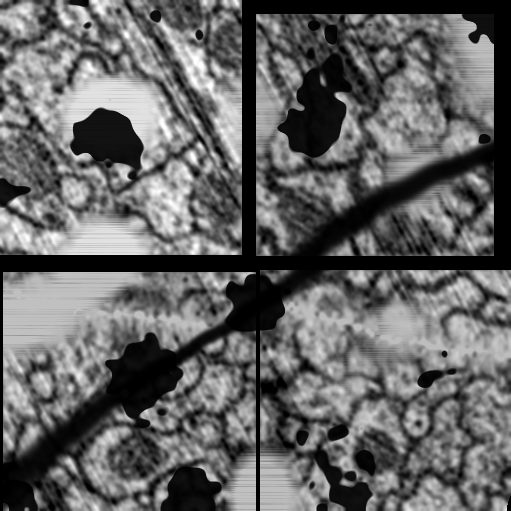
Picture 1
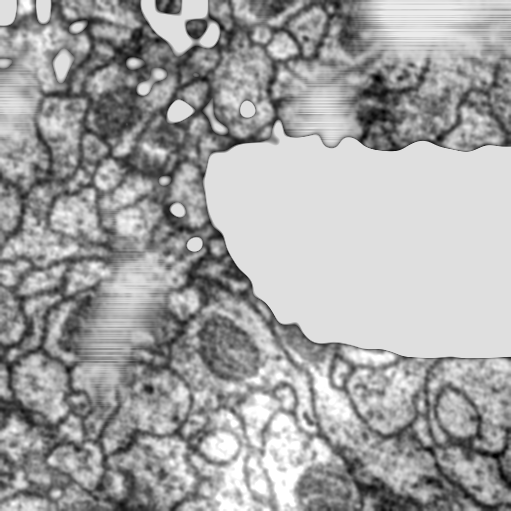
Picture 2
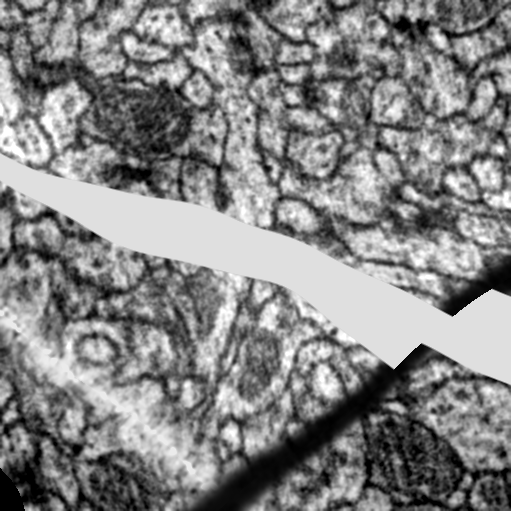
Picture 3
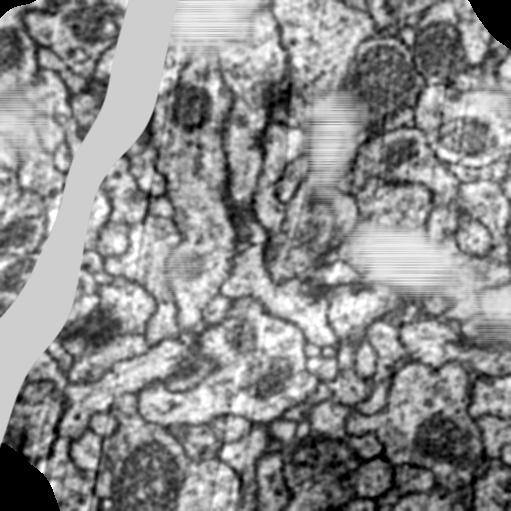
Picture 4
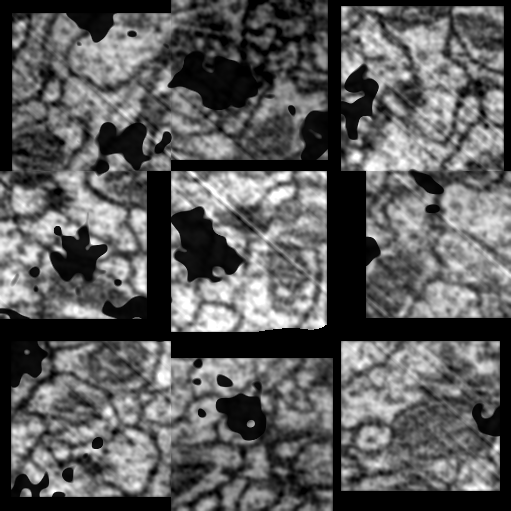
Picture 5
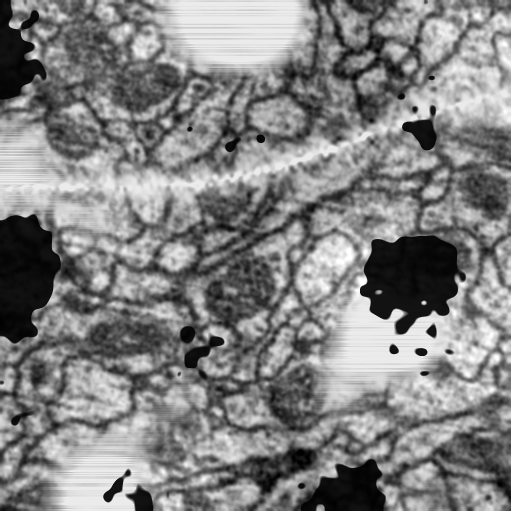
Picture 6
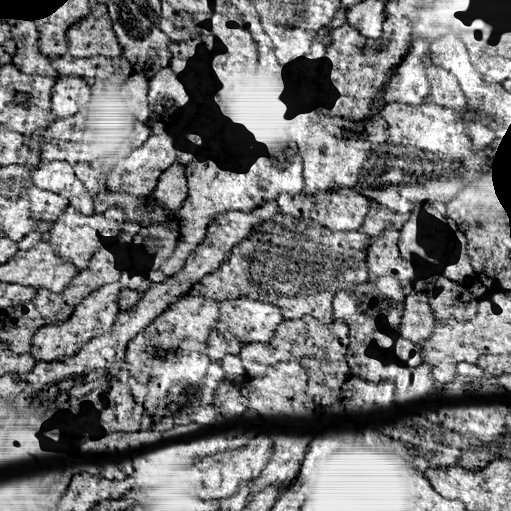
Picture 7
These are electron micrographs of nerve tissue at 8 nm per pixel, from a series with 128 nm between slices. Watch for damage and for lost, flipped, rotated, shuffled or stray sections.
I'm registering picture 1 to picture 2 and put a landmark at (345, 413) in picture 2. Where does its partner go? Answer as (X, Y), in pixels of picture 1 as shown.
(203, 110)

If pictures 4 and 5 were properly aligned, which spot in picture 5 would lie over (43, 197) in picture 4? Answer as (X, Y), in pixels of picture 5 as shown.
(153, 352)

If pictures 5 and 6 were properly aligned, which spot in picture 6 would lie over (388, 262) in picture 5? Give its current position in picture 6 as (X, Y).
(50, 334)

